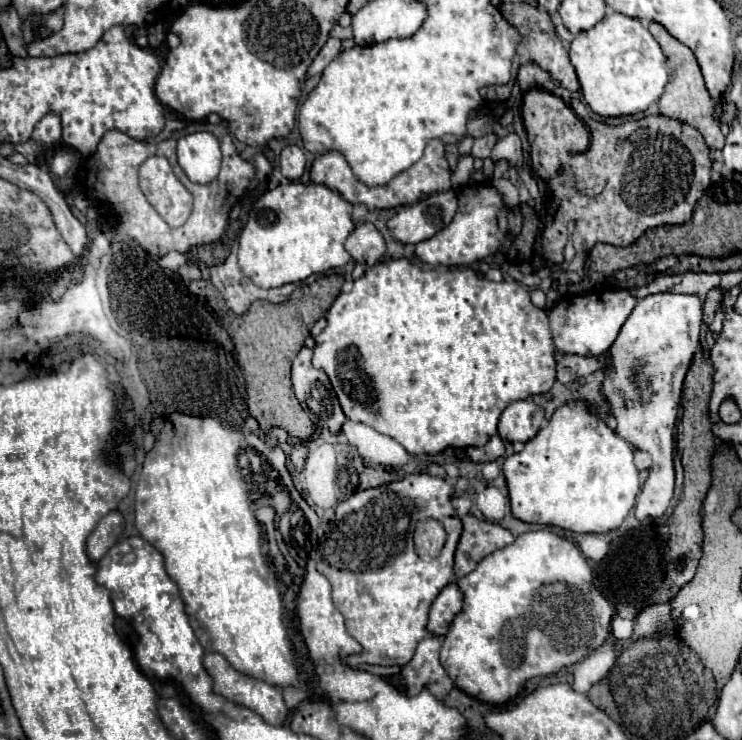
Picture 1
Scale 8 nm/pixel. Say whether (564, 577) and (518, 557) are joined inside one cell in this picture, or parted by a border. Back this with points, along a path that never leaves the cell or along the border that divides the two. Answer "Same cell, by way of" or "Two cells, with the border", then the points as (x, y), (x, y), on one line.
Same cell, by way of (555, 574)

